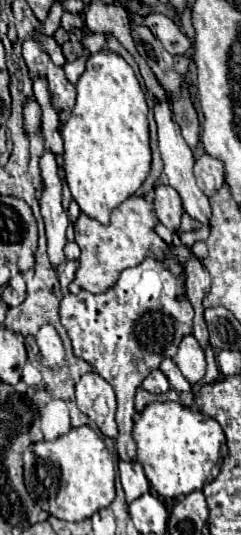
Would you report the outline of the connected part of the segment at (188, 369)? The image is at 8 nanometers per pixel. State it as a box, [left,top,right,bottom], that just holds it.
[174,333,206,385]

